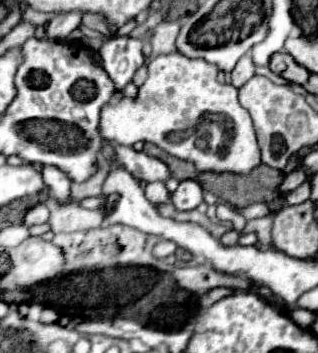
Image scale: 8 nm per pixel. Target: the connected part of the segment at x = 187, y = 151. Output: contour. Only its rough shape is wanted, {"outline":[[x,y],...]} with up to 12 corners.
{"outline":[[174,51],[106,141],[156,143],[198,171],[260,165],[250,113],[218,67]]}

